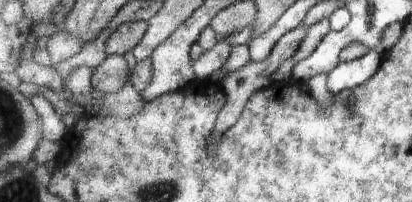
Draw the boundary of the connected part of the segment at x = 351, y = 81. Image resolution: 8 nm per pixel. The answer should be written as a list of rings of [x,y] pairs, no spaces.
[[[372,51],[354,62],[341,62],[329,74],[328,86],[333,95],[370,82],[382,68],[385,54]]]

